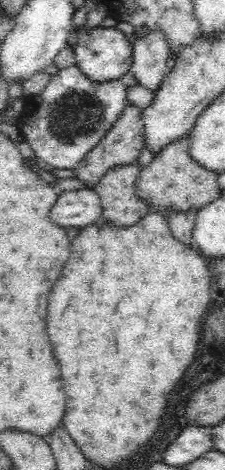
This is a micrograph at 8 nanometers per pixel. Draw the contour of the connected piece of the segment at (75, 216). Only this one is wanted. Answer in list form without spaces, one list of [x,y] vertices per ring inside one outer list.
[[[92,187],[77,191],[60,192],[59,197],[50,209],[50,219],[66,229],[82,229],[94,224],[100,218],[101,200]]]

